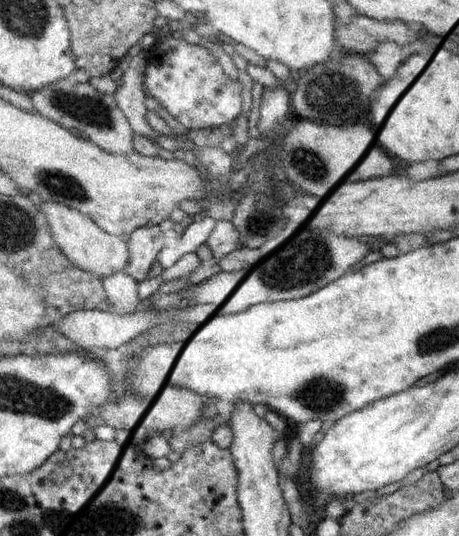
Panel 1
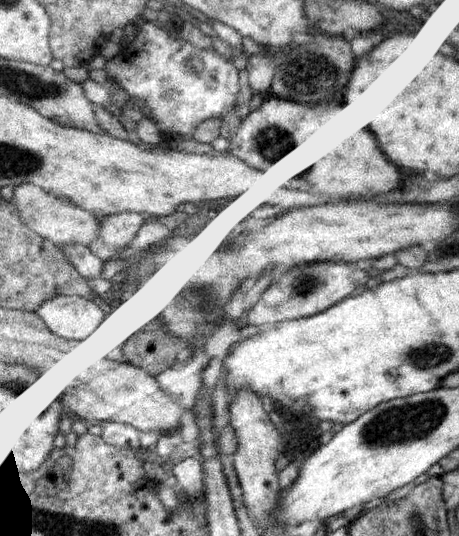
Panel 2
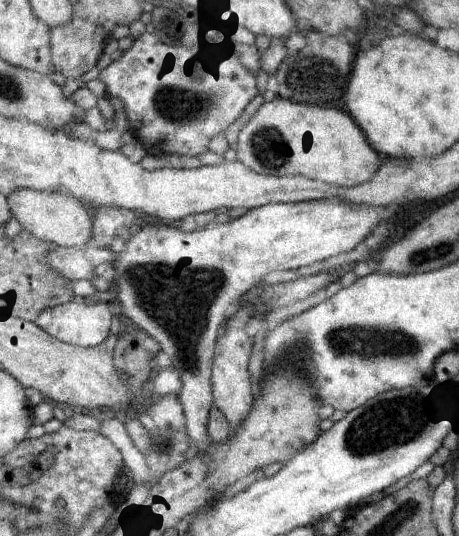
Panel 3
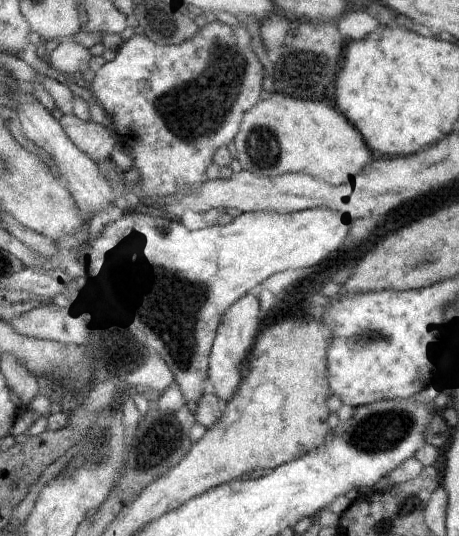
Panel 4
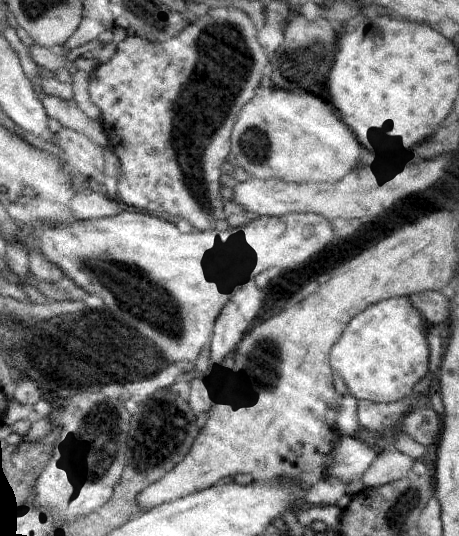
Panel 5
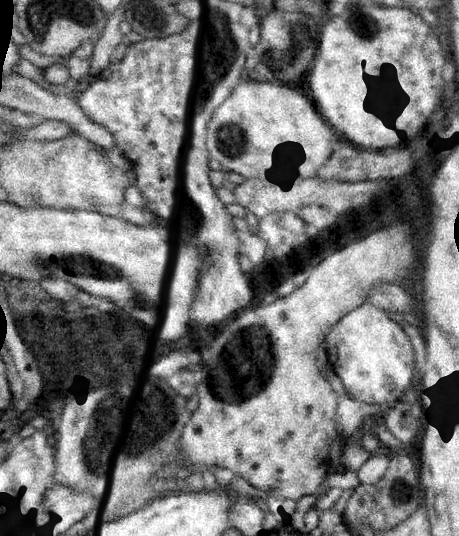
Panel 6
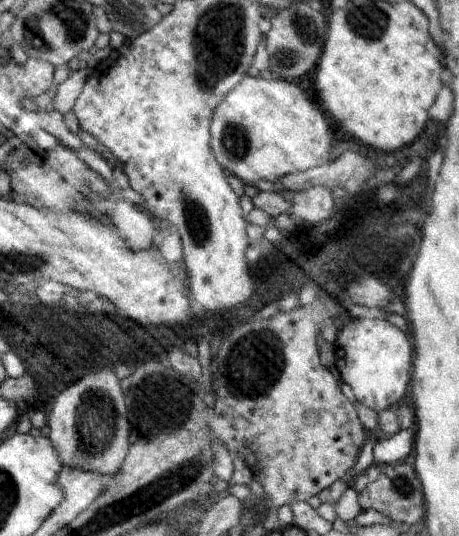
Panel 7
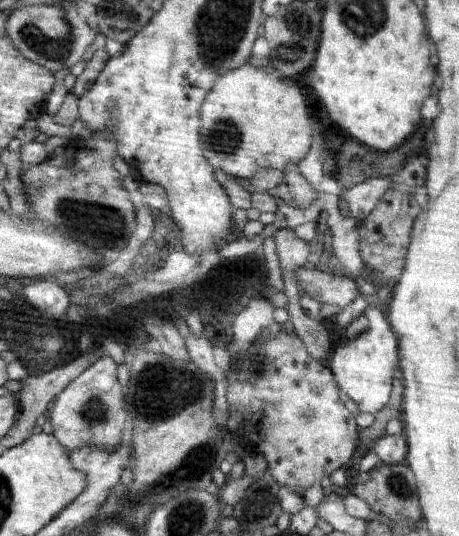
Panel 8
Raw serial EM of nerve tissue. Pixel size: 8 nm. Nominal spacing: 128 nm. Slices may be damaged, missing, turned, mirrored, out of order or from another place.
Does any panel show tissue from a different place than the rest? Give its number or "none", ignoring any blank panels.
none

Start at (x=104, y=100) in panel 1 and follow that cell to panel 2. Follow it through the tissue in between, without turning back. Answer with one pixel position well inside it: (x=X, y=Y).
(x=48, y=92)

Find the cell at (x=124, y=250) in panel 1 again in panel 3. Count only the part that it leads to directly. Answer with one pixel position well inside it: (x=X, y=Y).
(x=56, y=217)

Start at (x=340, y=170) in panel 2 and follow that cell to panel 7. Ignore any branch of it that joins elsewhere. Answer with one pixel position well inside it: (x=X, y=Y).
(x=268, y=129)

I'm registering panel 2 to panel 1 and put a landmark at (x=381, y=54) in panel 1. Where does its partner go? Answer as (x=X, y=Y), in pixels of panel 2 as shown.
(x=367, y=42)

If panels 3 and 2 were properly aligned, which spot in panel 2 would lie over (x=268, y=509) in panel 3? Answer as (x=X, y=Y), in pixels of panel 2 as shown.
(x=272, y=513)

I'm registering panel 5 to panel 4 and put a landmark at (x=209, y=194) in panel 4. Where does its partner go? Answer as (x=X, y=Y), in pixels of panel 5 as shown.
(x=209, y=194)

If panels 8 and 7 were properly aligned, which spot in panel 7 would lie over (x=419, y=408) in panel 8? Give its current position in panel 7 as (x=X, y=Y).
(x=419, y=408)

